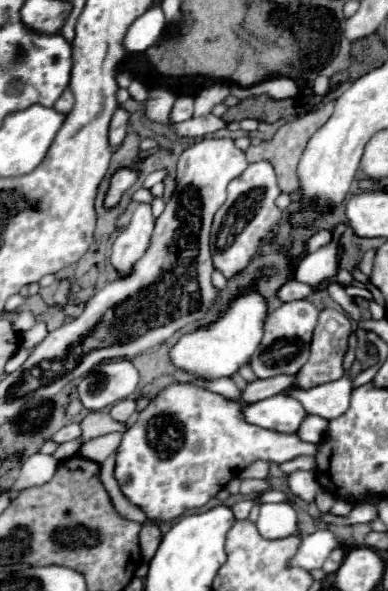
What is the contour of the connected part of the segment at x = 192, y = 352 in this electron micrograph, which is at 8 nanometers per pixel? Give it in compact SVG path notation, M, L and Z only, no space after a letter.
M245 294L231 302L229 310L209 328L185 334L171 350L171 360L185 372L195 372L201 378L227 378L241 366L249 364L255 346L263 336L263 322L267 316L265 300L259 294Z

